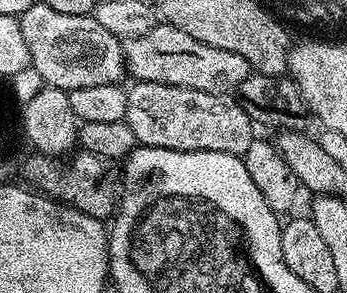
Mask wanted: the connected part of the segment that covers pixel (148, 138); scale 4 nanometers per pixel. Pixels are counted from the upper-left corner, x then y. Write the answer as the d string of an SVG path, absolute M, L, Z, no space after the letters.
M143 80L131 85L126 88L128 110L125 122L132 126L132 134L136 134L141 147L245 157L248 146L256 139L254 121L233 95Z

